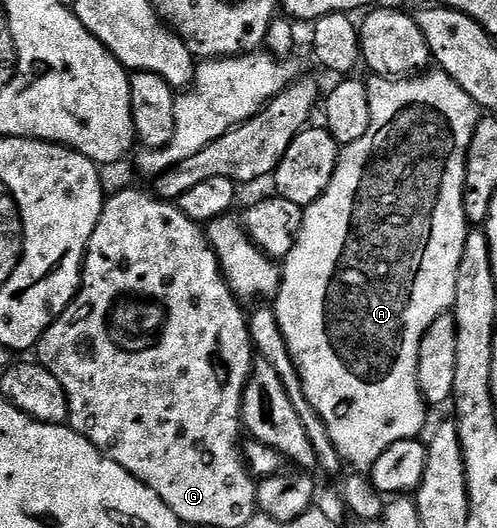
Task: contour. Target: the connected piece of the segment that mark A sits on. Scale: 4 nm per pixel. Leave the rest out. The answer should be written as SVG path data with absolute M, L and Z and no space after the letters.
M430 69L420 76L402 76L398 79L373 76L370 77L370 79L368 79L367 85L369 87L369 99L371 100L371 128L367 128L367 133L361 139L355 140L355 144L346 146L340 151L337 167L331 176L331 184L327 184L325 194L319 196L319 200L315 200L311 205L304 207L305 219L303 220L303 228L295 240L295 248L291 248L291 252L283 260L281 289L278 290L275 295L275 311L279 328L282 330L283 340L286 341L294 364L297 365L298 374L302 380L303 392L306 393L307 400L311 402L315 411L318 412L319 416L326 422L327 432L330 433L331 440L334 441L334 446L342 459L344 459L350 467L353 465L365 466L365 468L371 468L375 464L375 460L379 460L379 456L383 456L383 452L387 452L387 448L391 448L391 444L395 444L399 440L417 438L424 428L427 403L425 397L421 394L419 376L417 375L417 369L419 368L419 344L423 340L427 328L431 328L431 324L435 319L452 311L453 305L455 304L455 296L457 295L455 292L455 280L459 276L459 260L463 260L463 244L467 240L471 229L470 223L465 220L465 209L463 208L463 196L465 195L465 161L467 160L469 145L471 144L471 136L475 132L479 121L479 107L477 103L471 100L471 96L467 96L467 92L463 92L463 88L459 88L459 84L455 84L455 80L451 80L451 76L441 73L440 69Z

